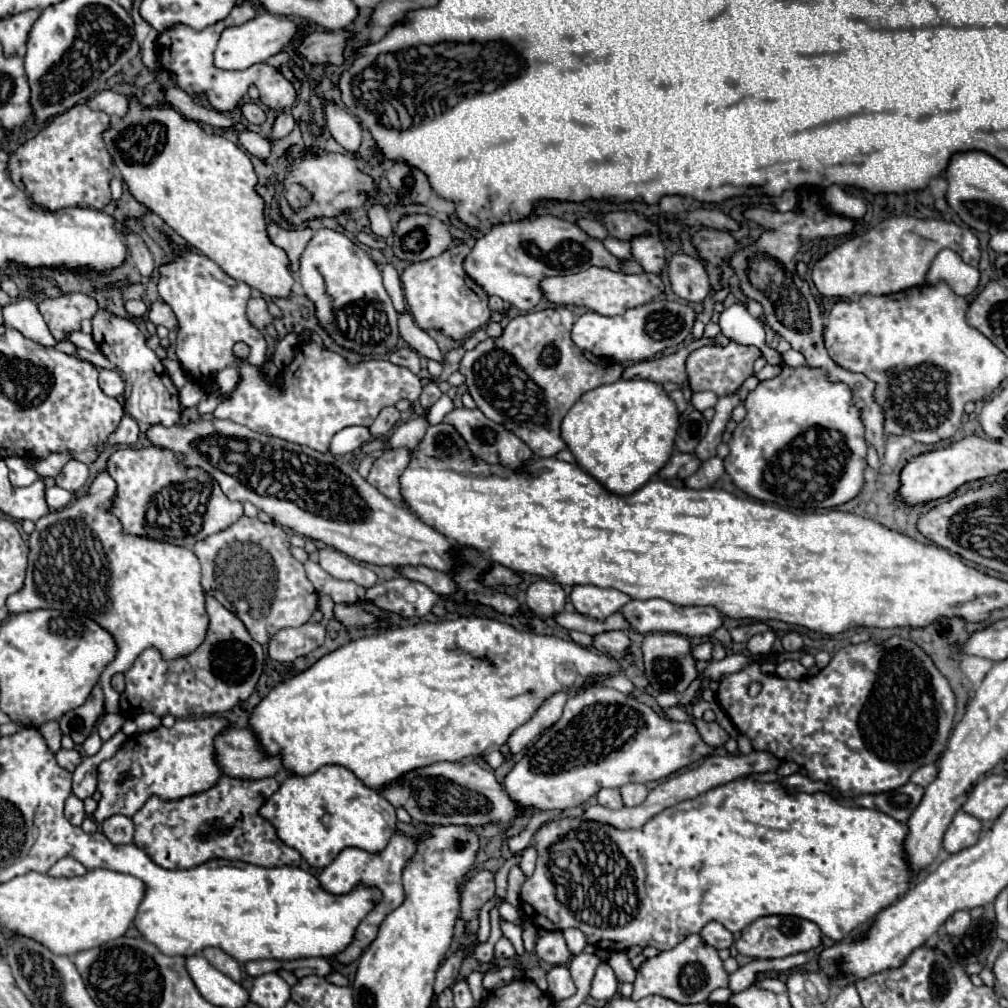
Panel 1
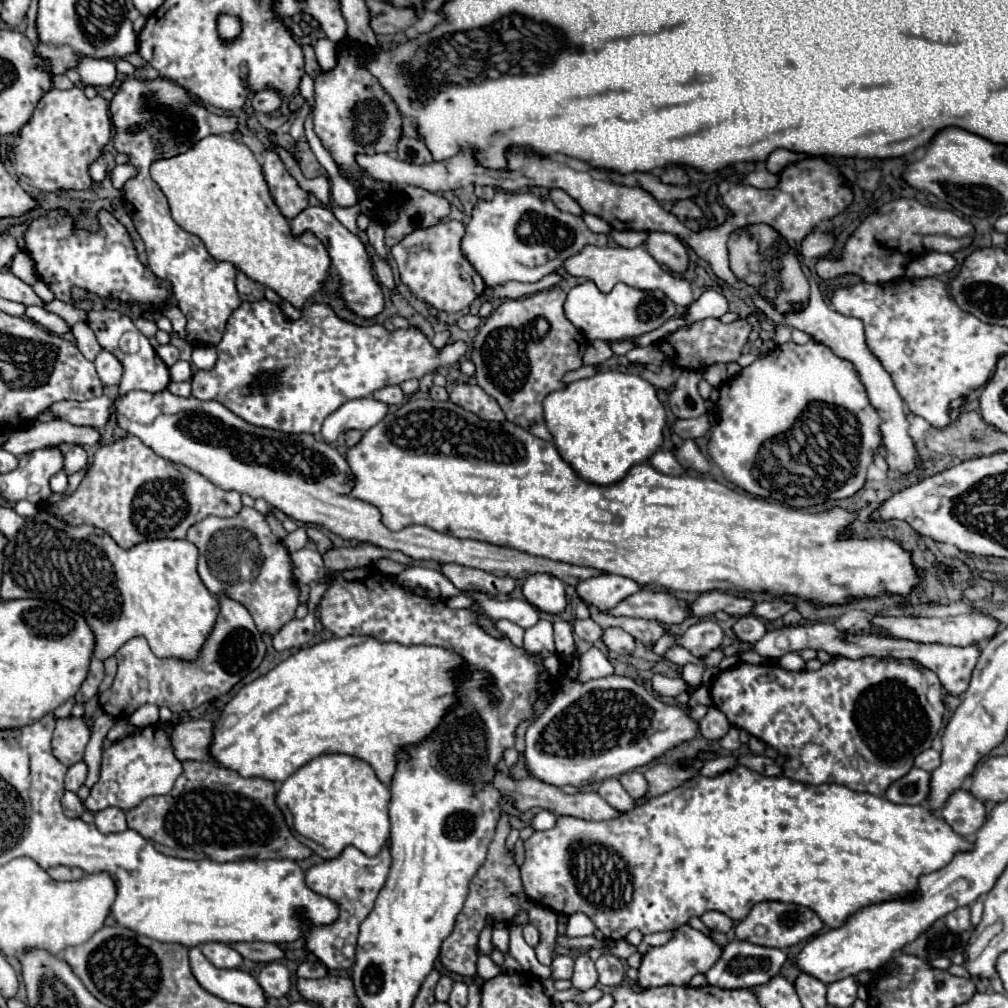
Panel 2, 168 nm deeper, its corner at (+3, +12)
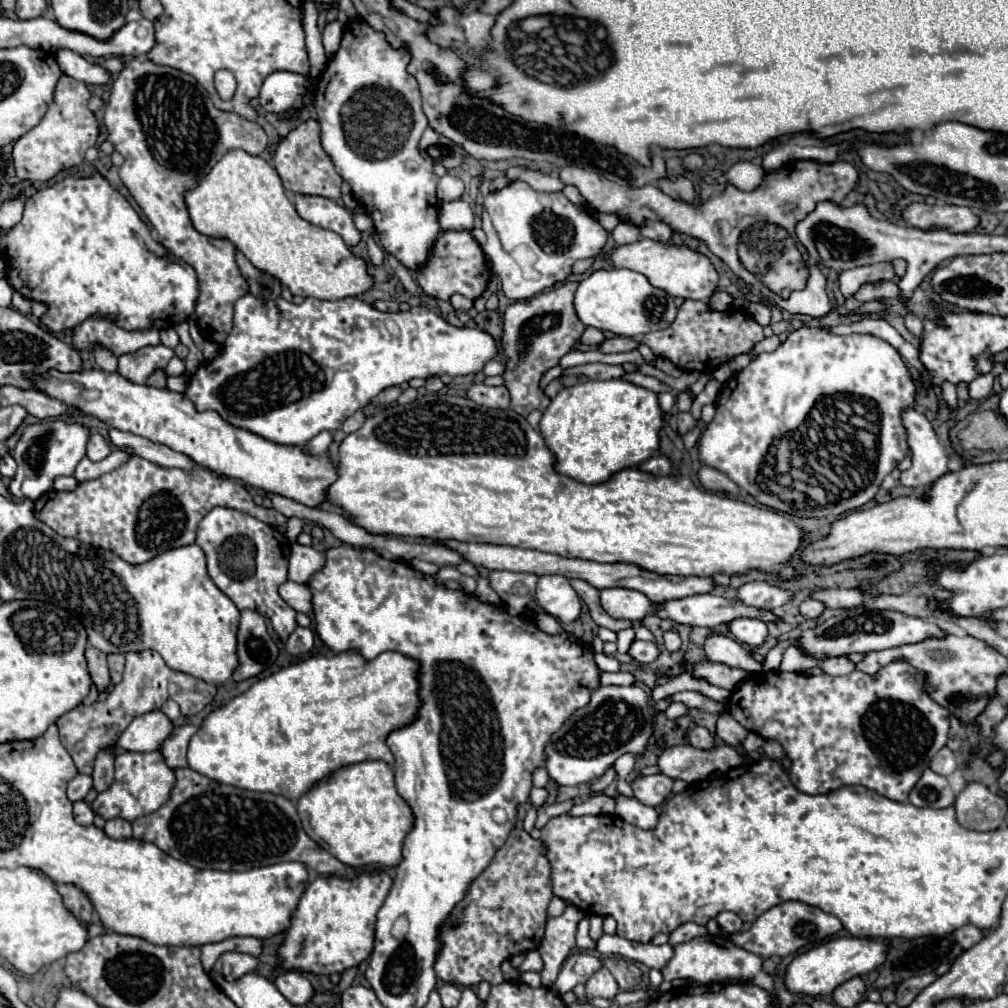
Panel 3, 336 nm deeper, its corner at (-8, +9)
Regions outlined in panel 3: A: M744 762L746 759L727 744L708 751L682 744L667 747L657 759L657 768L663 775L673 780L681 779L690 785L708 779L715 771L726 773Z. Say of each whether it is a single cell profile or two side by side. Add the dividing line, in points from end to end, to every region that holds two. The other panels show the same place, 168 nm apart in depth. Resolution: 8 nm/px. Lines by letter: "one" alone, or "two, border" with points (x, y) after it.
A: one

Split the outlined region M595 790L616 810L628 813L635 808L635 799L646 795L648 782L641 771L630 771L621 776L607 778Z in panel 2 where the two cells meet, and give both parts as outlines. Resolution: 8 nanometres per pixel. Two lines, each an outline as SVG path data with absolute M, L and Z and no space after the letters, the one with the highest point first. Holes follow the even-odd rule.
M641 771L625 772L621 776L617 776L617 778L620 784L622 784L622 787L628 792L628 795L632 796L632 798L637 799L646 795L648 782Z
M617 777L607 778L595 790L608 804L622 813L628 813L635 808L635 798L628 795Z

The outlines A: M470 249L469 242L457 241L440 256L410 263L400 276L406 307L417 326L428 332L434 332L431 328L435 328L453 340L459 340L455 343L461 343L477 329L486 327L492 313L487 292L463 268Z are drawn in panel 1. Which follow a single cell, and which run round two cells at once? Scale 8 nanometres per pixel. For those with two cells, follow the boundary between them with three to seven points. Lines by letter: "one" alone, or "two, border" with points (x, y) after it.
A: one

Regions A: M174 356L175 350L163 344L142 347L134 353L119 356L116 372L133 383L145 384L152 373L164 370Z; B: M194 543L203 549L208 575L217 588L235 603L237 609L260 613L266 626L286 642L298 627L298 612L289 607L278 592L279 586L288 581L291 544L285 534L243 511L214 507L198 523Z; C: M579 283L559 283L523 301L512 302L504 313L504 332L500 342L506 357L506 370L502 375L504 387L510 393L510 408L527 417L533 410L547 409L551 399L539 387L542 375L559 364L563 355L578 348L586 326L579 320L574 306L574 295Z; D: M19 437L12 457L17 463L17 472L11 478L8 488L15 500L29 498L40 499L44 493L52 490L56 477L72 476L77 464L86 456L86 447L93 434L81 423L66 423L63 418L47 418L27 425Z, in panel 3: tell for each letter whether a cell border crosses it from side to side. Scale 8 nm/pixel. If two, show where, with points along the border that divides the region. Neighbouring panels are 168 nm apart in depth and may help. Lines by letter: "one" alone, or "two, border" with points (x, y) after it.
A: one
B: one
C: one
D: one

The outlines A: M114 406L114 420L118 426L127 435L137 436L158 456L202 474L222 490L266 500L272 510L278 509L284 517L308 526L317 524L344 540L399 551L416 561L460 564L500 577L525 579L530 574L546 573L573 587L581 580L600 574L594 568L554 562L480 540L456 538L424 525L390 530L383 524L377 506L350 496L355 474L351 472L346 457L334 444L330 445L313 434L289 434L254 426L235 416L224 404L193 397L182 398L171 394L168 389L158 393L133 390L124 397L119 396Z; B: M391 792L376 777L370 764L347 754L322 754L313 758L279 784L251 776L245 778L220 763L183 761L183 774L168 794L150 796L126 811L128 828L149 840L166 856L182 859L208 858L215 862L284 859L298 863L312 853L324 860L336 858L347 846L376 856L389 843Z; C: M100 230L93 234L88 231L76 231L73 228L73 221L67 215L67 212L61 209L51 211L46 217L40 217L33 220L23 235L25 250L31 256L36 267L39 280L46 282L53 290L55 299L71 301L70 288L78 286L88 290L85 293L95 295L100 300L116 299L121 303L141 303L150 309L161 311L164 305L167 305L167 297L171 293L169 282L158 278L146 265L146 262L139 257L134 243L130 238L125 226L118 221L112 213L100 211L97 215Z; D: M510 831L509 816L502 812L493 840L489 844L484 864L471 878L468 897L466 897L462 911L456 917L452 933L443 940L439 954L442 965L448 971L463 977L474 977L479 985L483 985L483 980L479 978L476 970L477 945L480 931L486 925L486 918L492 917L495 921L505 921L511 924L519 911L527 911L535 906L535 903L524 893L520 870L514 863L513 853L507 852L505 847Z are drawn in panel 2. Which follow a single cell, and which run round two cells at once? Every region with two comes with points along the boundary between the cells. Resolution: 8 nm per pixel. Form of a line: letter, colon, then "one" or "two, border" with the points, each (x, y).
A: one
B: two, border (278, 784), (274, 797), (275, 804), (285, 818), (290, 832), (312, 852)
C: one
D: one

